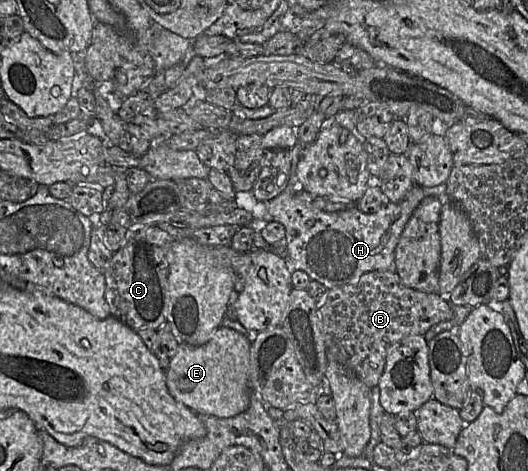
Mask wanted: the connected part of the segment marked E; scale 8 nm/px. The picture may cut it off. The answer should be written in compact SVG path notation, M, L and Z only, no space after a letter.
M223 326L218 327L204 345L179 343L175 356L165 370L170 395L197 414L229 418L244 412L250 402L251 344L247 336Z

